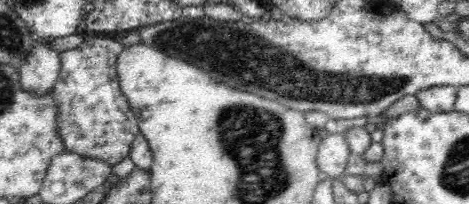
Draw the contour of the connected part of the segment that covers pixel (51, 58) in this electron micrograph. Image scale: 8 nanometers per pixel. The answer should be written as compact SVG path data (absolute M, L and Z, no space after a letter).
M39 42L27 52L19 67L22 88L38 94L52 90L60 70L59 51L54 51L43 42Z

